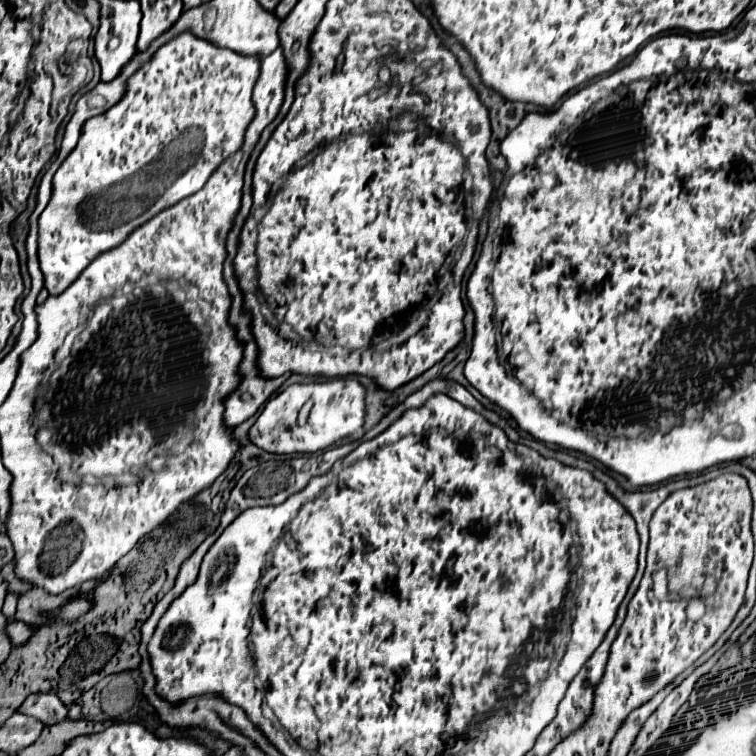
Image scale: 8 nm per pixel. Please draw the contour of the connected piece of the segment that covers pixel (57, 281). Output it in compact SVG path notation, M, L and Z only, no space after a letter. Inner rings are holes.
M182 33L160 47L142 69L128 79L128 89L120 103L84 123L76 149L54 175L52 199L38 221L38 257L50 295L60 295L68 289L100 253L118 247L134 229L162 209L200 191L210 173L242 147L244 131L254 117L250 95L260 73L256 57L244 57L230 49L214 47L192 33ZM192 147L200 147L196 161Z

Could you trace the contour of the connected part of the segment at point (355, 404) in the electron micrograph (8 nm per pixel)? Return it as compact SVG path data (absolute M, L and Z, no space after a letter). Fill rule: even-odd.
M334 379L326 383L306 383L290 385L278 397L272 397L256 423L250 427L250 441L266 453L274 455L292 455L292 453L316 453L336 443L342 437L352 435L364 425L364 389L356 379ZM312 399L312 411L306 425L298 425L296 417L300 407Z

